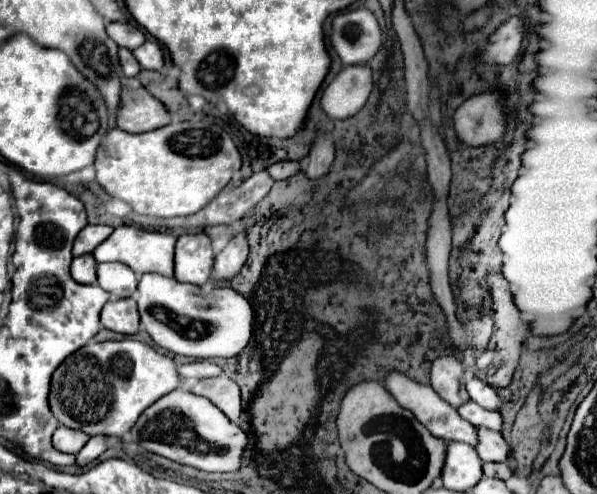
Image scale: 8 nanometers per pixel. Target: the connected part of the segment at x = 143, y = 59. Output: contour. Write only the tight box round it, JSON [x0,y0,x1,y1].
[133,39,163,71]

